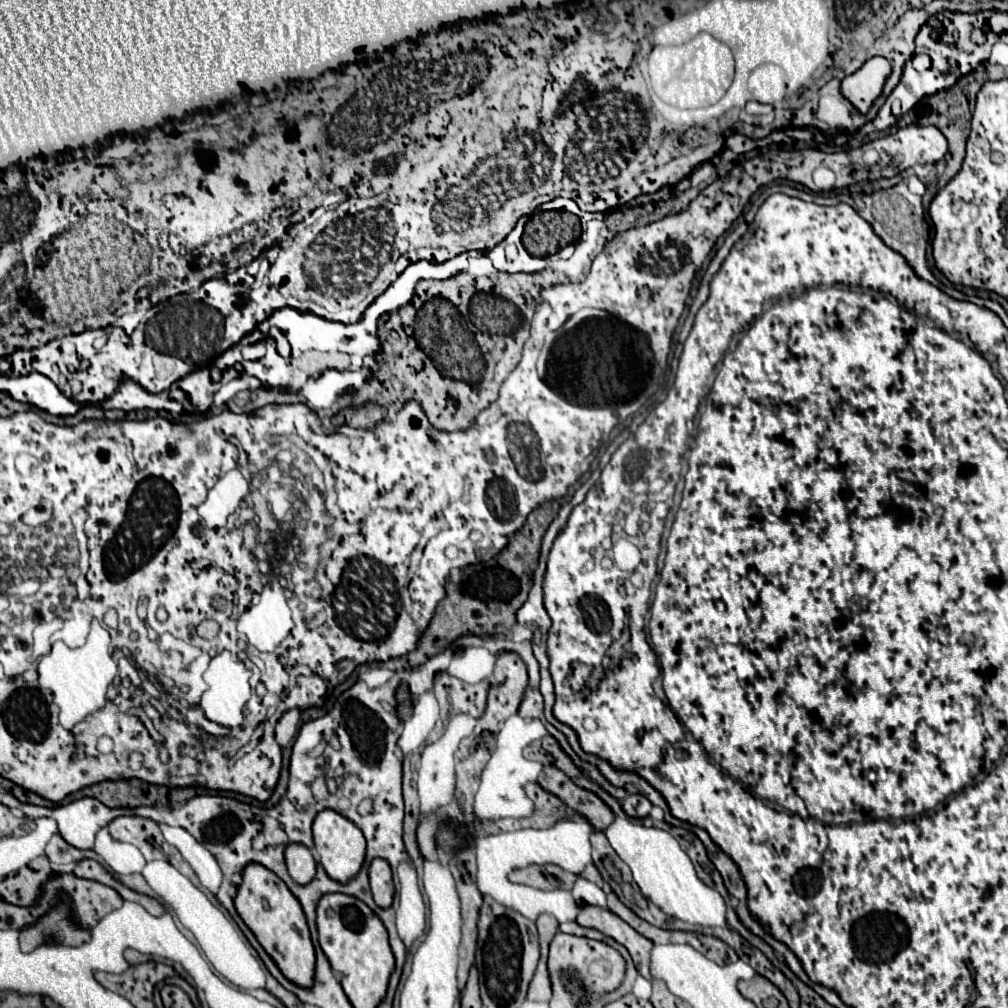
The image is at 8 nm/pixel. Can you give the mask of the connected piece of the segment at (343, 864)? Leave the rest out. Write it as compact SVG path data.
M321 810L313 820L313 838L319 862L333 880L349 882L359 872L365 858L365 838L351 820L347 820L335 810Z

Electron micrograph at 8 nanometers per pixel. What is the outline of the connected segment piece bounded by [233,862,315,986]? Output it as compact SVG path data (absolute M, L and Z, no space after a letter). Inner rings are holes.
M251 862L251 866L243 868L241 876L243 880L237 886L237 896L233 900L239 916L291 982L299 986L311 986L315 974L315 950L299 900L291 894L285 882L271 874L271 870L265 866Z

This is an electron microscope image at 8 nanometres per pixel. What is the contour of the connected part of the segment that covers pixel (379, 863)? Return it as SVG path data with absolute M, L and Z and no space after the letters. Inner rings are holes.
M375 858L369 866L369 880L371 880L371 892L375 902L381 908L389 908L393 902L393 876L391 876L391 868L387 864L387 860L383 858Z

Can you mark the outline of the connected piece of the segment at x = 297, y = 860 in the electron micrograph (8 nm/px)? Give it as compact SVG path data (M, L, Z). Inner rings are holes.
M287 844L285 848L285 864L289 870L289 876L297 884L309 884L315 876L315 858L311 850L303 844Z

